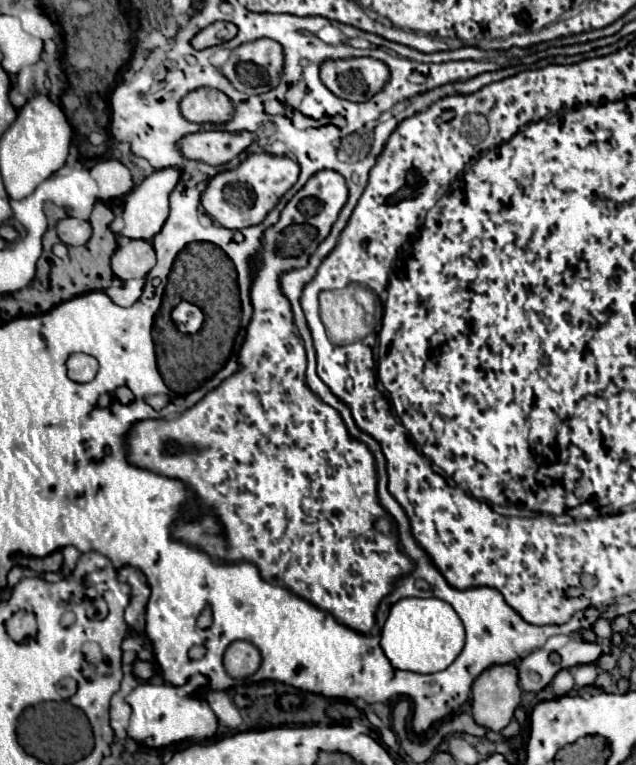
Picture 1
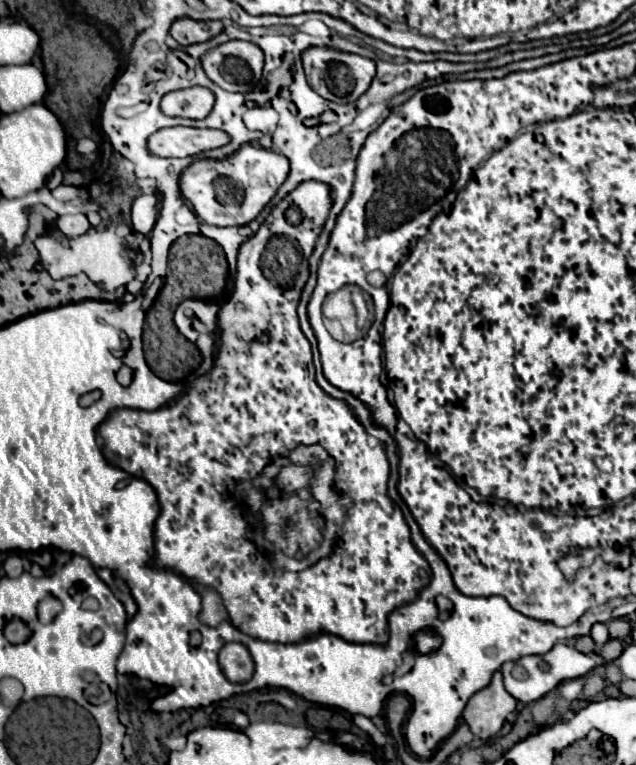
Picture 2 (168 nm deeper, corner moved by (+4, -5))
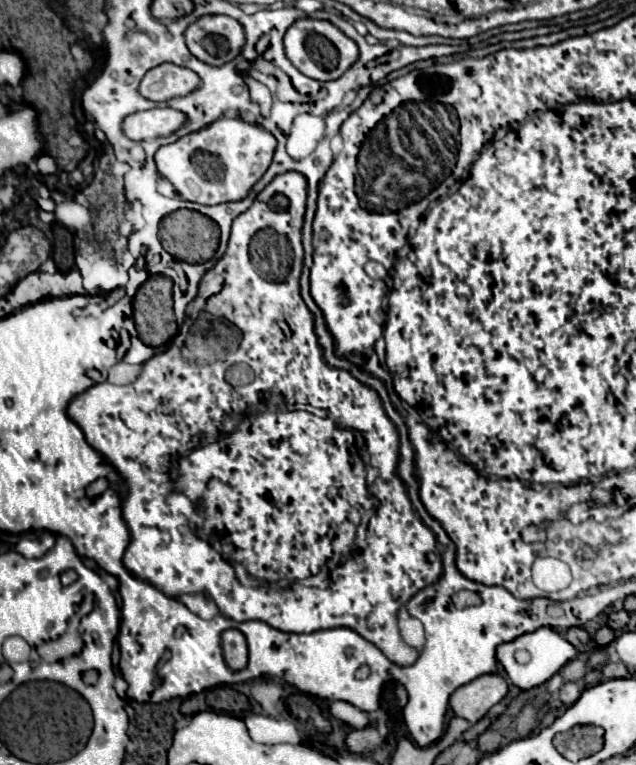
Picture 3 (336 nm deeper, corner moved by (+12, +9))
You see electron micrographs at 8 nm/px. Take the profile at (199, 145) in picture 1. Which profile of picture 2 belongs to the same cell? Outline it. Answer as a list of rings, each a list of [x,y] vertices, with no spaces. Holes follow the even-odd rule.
[[[173,126],[173,128],[161,128],[153,132],[147,138],[147,148],[155,156],[185,158],[185,156],[195,156],[203,150],[219,148],[227,142],[229,142],[229,136],[221,130]]]

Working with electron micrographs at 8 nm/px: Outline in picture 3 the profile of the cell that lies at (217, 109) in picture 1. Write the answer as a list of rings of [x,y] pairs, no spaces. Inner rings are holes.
[[[161,64],[145,74],[139,92],[147,100],[167,102],[171,98],[181,98],[195,92],[199,84],[201,78],[193,70],[175,64]]]

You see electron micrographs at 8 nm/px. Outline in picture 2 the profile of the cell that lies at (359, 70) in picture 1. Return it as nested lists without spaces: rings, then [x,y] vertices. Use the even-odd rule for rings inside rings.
[[[311,46],[301,54],[301,62],[303,62],[303,70],[307,76],[309,86],[323,96],[325,100],[337,102],[337,104],[347,104],[347,102],[355,102],[371,84],[373,76],[375,76],[375,62],[357,54],[349,54],[349,52],[341,52],[335,48],[327,48],[327,46]]]

